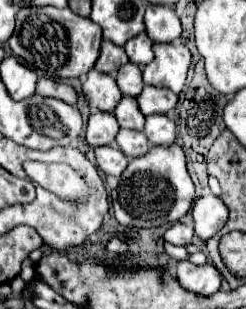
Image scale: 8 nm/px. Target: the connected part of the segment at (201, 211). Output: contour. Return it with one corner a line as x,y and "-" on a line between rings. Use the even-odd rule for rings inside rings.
213,193
199,197
195,201
191,213
195,219
195,235
203,241
207,241
217,231
221,231
223,225
227,223
227,217
229,217
225,203
219,197
215,197

